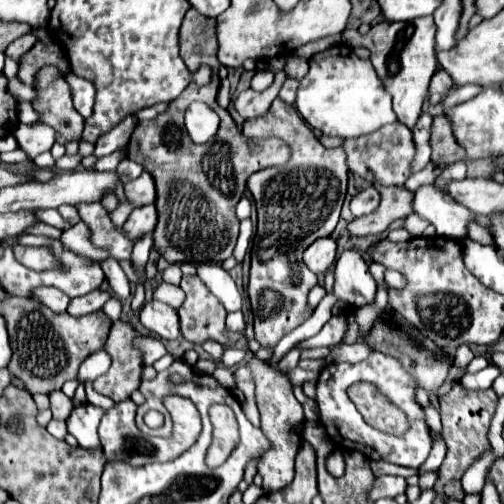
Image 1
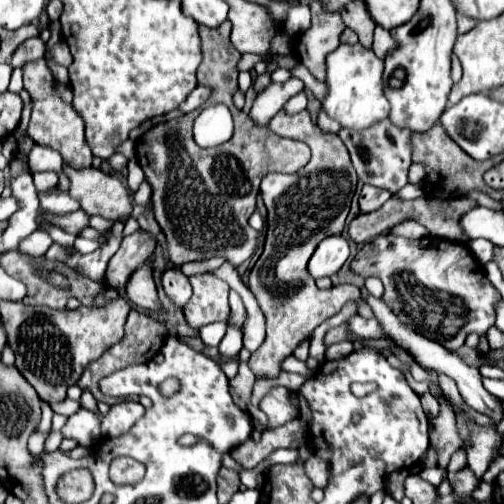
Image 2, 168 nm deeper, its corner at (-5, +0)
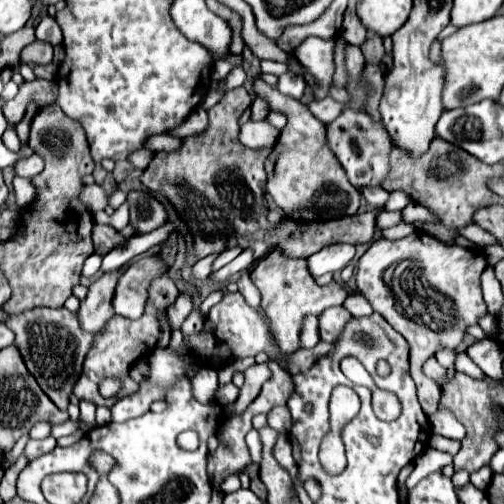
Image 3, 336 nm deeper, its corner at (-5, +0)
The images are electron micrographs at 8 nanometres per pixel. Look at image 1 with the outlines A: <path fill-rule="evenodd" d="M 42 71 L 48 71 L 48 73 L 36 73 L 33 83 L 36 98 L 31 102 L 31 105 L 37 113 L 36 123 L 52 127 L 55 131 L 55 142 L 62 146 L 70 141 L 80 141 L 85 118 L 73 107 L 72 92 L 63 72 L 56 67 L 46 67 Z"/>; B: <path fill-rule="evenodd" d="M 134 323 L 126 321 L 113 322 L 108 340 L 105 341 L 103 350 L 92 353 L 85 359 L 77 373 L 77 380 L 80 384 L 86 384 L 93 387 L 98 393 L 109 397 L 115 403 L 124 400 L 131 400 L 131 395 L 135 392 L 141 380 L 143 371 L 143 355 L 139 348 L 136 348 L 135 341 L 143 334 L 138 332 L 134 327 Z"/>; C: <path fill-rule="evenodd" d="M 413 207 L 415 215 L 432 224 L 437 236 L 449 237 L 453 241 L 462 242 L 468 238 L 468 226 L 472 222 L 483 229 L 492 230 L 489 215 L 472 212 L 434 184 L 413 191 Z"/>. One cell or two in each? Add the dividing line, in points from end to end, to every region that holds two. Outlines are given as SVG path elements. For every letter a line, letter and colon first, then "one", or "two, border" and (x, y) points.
A: one
B: two, border (103, 349), (109, 357), (110, 364), (91, 384)
C: one

